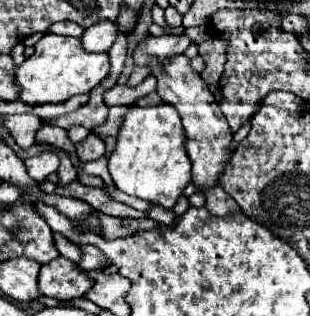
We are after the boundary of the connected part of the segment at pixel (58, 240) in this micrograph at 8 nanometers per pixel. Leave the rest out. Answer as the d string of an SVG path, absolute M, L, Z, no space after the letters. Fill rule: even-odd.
M55 233L55 245L57 245L57 249L59 249L59 253L61 253L63 257L71 259L73 263L75 263L75 261L79 261L79 245L75 245L75 243L67 241L67 237L65 237L65 235Z

